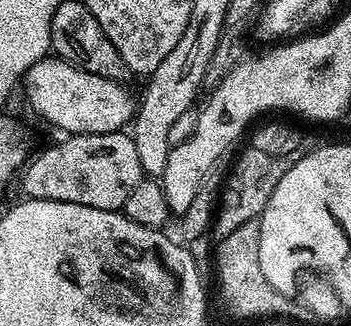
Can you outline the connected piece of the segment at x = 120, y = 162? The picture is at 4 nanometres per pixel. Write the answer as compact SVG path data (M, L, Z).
M128 133L115 134L74 134L62 137L58 146L49 146L38 158L32 157L19 175L22 195L25 198L39 200L55 200L71 204L87 204L87 208L103 208L104 210L121 210L127 196L143 180L139 152L135 152L135 144Z

